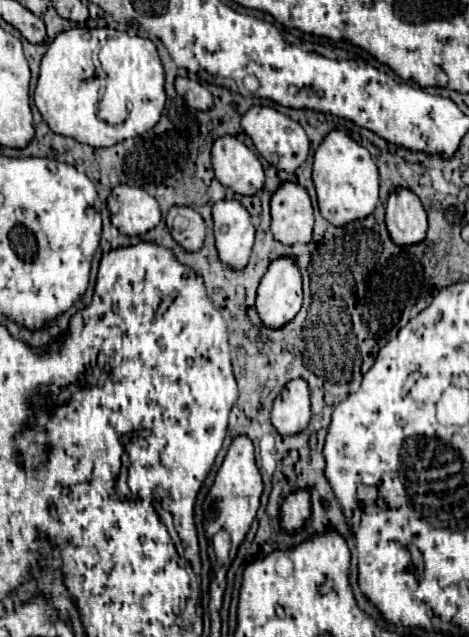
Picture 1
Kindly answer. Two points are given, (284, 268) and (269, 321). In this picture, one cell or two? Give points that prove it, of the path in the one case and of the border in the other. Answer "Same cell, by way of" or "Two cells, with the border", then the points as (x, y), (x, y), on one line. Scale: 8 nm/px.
Same cell, by way of (281, 295)

